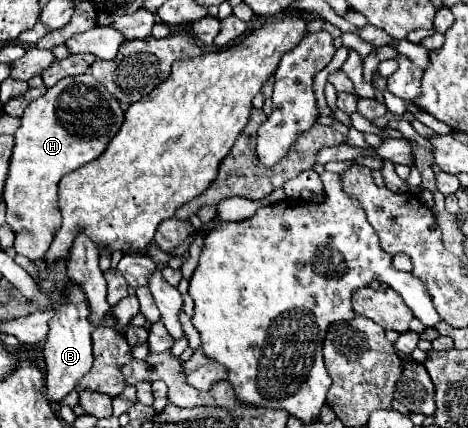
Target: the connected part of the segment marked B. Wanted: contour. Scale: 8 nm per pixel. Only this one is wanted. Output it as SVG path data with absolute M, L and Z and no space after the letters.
M66 288L68 304L60 306L50 320L50 332L44 342L42 354L46 362L46 396L50 402L60 404L68 392L72 392L78 380L92 368L92 326L88 322L88 304L84 302L84 294L80 288Z

